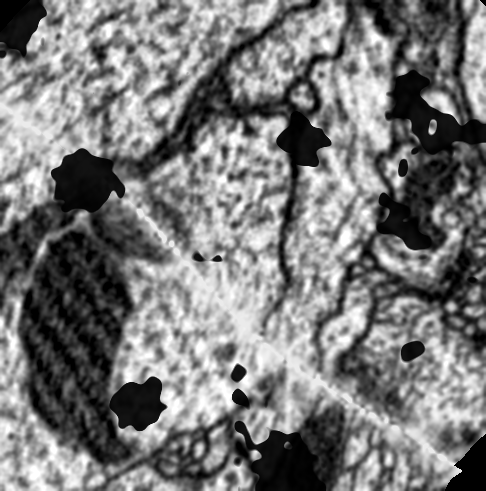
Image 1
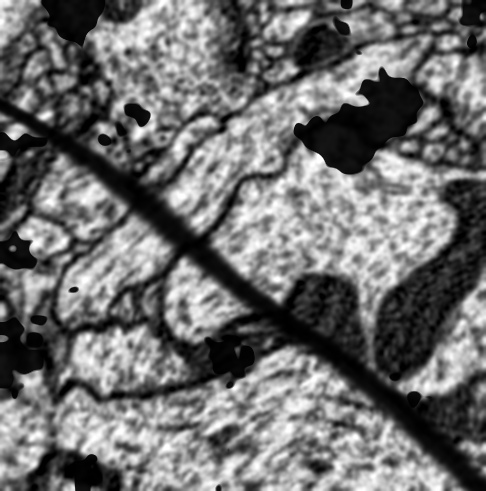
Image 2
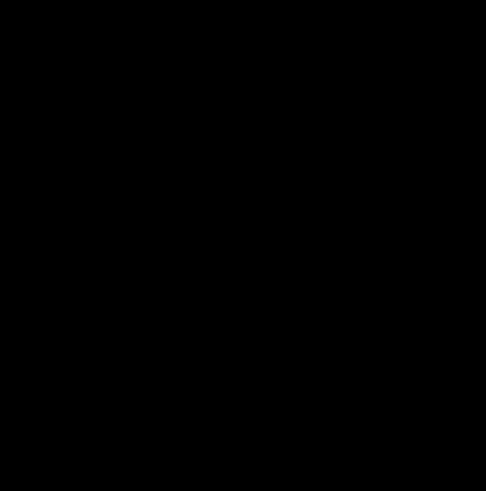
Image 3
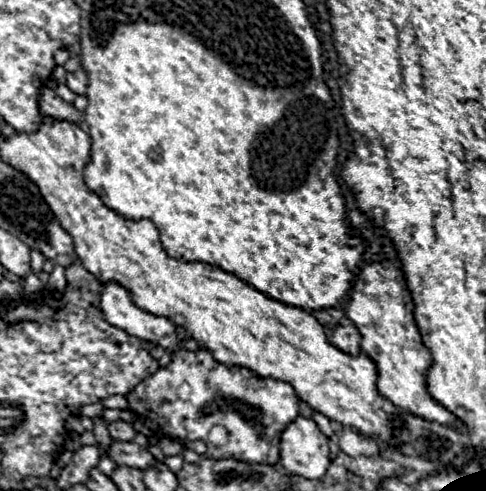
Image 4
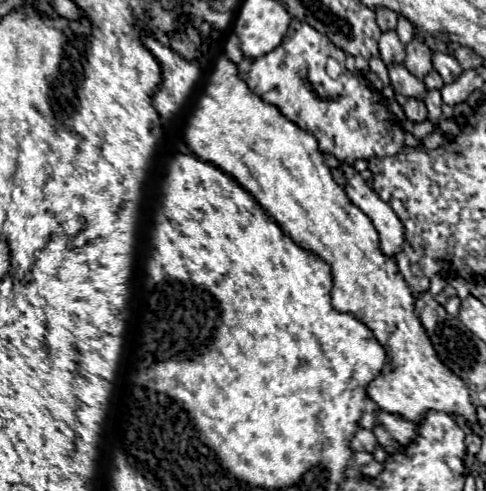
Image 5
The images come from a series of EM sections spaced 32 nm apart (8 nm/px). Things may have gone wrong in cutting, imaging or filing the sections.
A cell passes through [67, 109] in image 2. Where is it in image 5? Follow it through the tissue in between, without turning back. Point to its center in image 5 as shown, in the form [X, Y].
[416, 111]

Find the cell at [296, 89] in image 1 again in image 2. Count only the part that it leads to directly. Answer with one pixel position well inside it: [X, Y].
[125, 307]

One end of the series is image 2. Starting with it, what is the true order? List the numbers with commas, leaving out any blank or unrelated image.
2, 5, 4, 1

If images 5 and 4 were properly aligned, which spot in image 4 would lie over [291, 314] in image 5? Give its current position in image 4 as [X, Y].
[186, 201]

